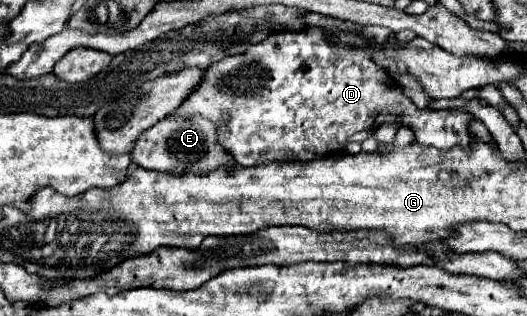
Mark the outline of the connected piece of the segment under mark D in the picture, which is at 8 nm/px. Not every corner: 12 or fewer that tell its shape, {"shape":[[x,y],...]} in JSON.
{"shape":[[319,28],[213,64],[201,112],[241,166],[315,160],[379,122],[439,150],[465,108],[419,110]]}

